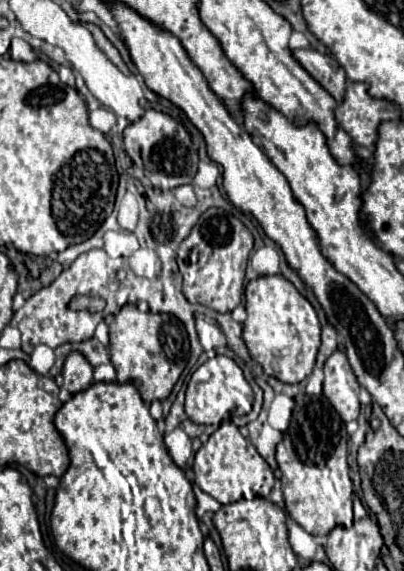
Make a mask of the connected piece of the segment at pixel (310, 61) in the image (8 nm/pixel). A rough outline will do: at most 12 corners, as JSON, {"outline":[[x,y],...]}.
{"outline":[[316,49],[294,57],[338,103],[346,73],[332,55]]}

